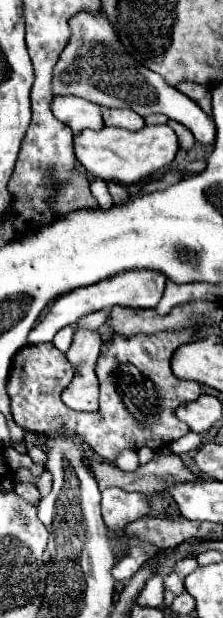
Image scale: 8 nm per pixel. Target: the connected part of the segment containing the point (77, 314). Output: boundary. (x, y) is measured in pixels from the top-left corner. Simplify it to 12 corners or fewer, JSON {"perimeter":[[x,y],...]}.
{"perimeter":[[139,270],[55,298],[27,336],[52,342],[85,314],[155,308],[167,278]]}

